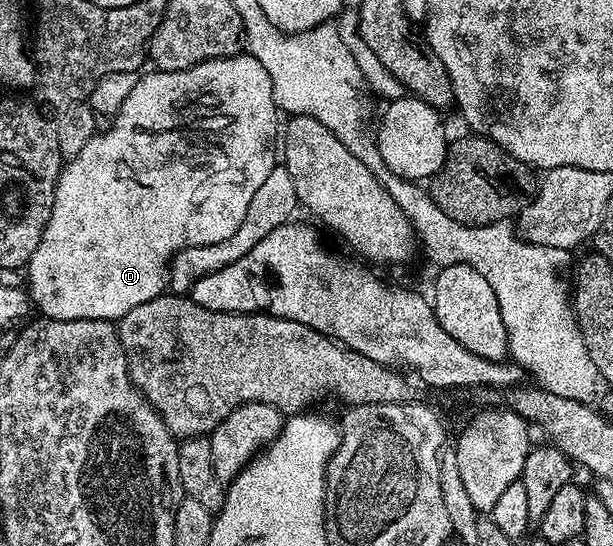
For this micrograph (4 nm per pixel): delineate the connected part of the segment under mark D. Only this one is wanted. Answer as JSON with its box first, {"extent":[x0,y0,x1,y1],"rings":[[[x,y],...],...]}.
{"extent":[26,51,278,322],"rings":[[[247,51],[236,53],[233,57],[219,57],[213,61],[203,61],[182,71],[162,73],[151,71],[128,94],[123,94],[118,108],[111,118],[112,129],[97,132],[78,155],[67,158],[60,170],[60,178],[56,184],[54,207],[50,211],[50,219],[46,223],[46,231],[34,247],[34,255],[26,266],[26,290],[31,304],[45,317],[54,319],[98,319],[99,321],[119,322],[126,311],[134,311],[138,303],[146,303],[161,296],[170,281],[170,262],[177,253],[190,247],[202,247],[210,243],[222,243],[222,239],[230,239],[238,227],[242,227],[242,219],[246,219],[246,207],[250,207],[250,199],[254,199],[258,187],[266,180],[270,171],[278,168],[278,110],[274,103],[274,91],[270,83],[270,75],[266,75],[266,67],[258,63]]]}

